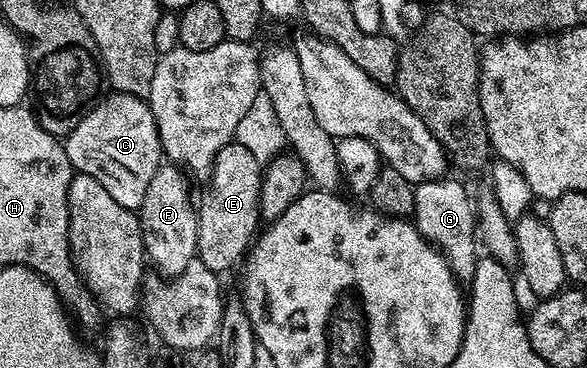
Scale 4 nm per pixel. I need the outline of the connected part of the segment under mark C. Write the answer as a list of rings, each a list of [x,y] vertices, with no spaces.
[[[113,92],[95,102],[74,130],[66,134],[64,144],[75,170],[99,179],[112,199],[131,211],[141,208],[144,194],[164,157],[149,104],[127,93]]]

